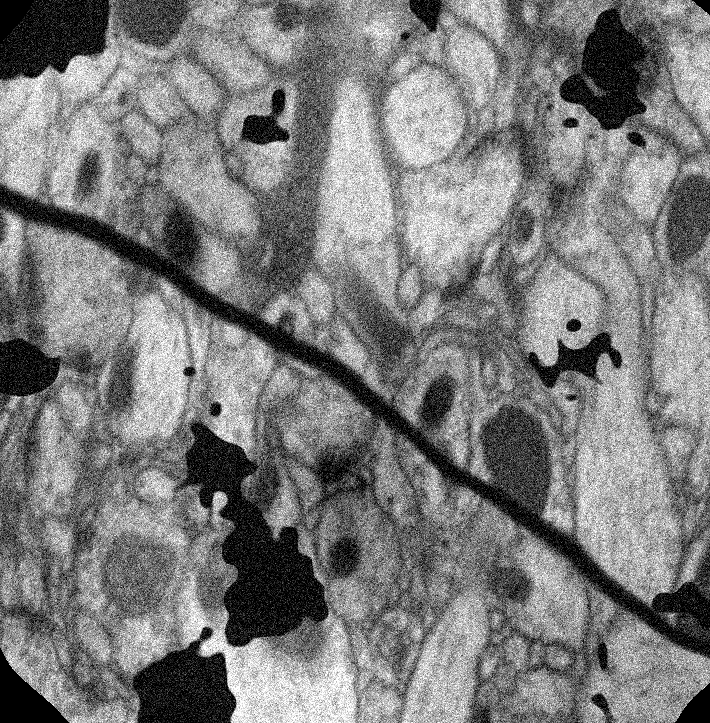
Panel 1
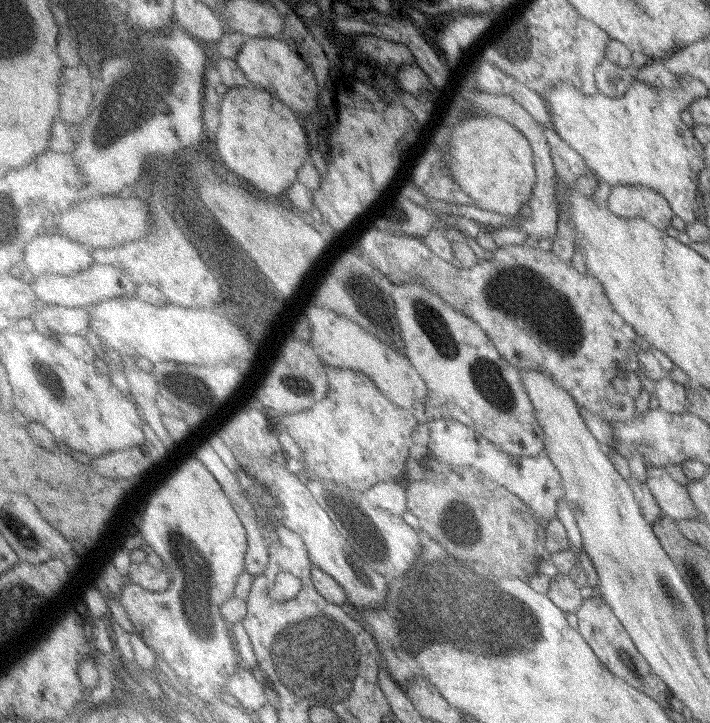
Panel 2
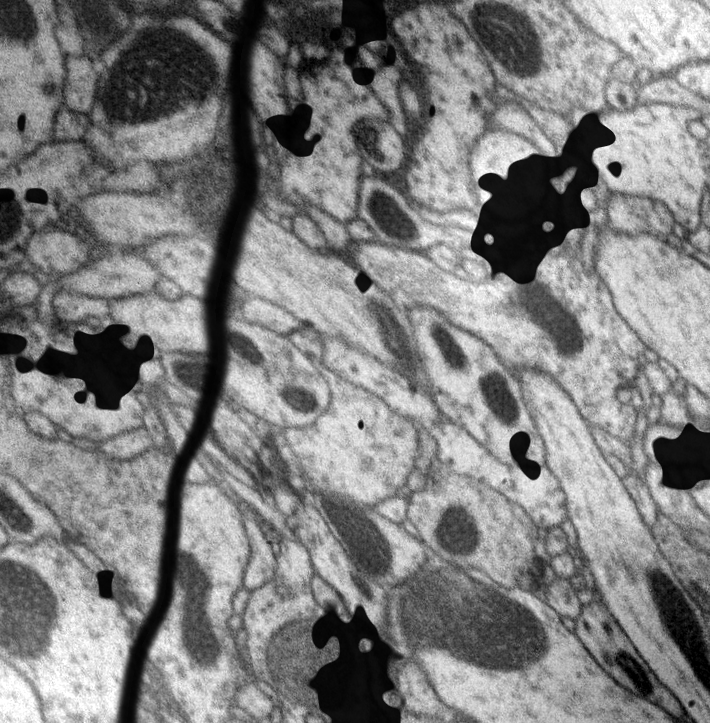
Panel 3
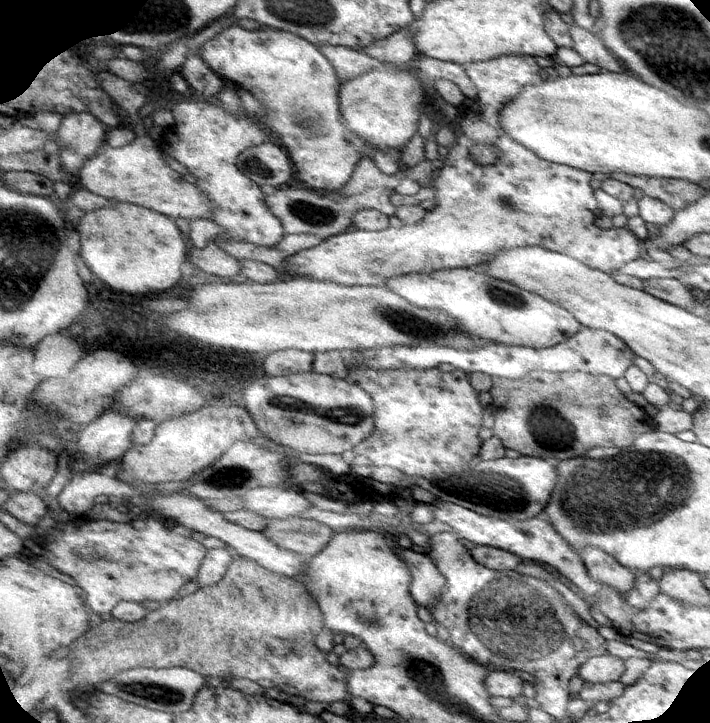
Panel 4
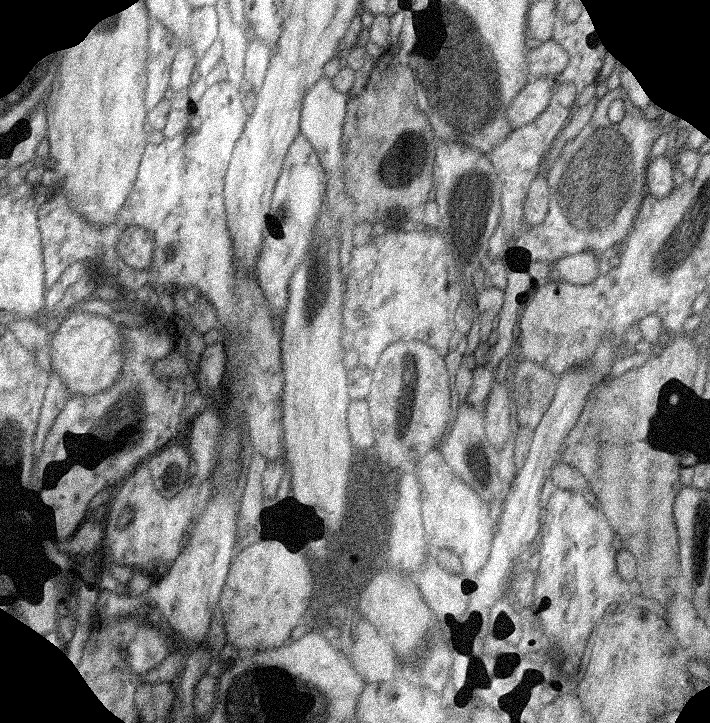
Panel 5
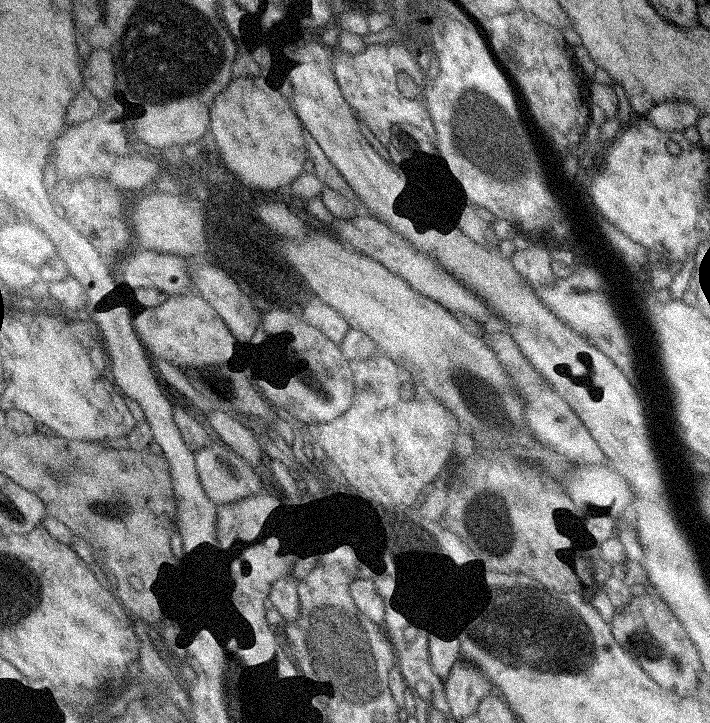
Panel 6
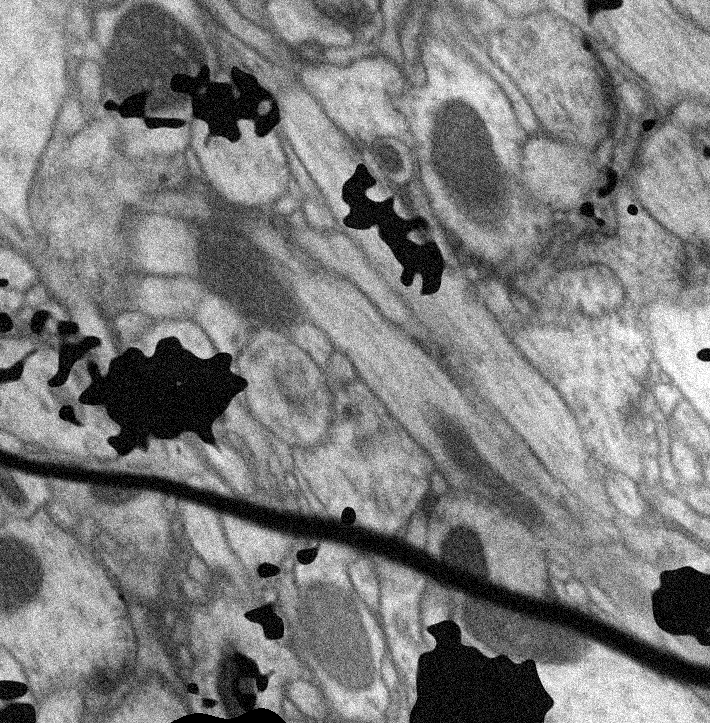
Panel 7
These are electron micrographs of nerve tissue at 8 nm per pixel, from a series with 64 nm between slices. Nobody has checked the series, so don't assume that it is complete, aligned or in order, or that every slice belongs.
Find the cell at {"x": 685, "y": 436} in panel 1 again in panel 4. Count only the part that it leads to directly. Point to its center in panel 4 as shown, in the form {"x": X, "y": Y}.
{"x": 522, "y": 199}

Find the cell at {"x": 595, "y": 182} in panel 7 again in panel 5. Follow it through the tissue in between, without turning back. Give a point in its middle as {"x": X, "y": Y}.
{"x": 87, "y": 352}

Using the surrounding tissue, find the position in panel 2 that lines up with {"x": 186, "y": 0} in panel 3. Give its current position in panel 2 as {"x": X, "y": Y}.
{"x": 173, "y": 5}

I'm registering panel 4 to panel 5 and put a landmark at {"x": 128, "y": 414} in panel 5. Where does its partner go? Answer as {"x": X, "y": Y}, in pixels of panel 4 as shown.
{"x": 324, "y": 130}

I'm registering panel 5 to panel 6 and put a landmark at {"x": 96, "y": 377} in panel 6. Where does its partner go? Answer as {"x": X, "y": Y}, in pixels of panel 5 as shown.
{"x": 547, "y": 546}

